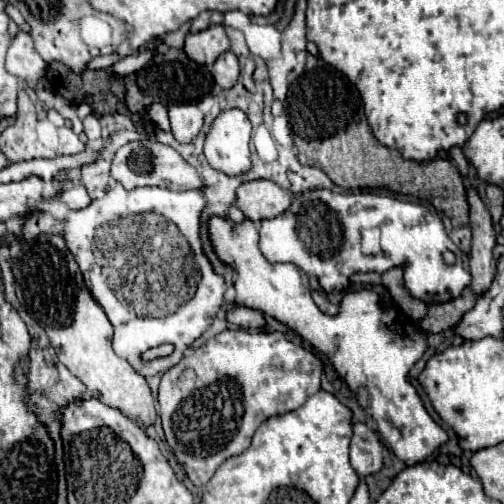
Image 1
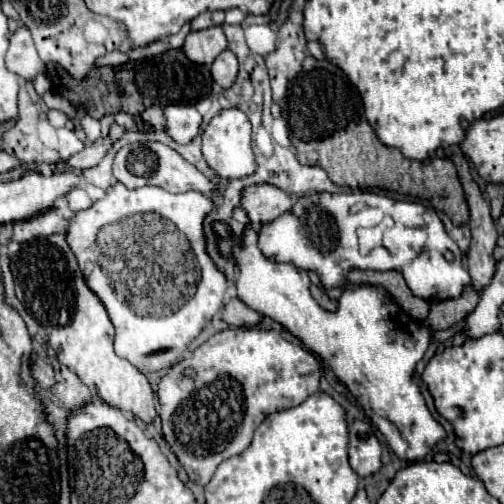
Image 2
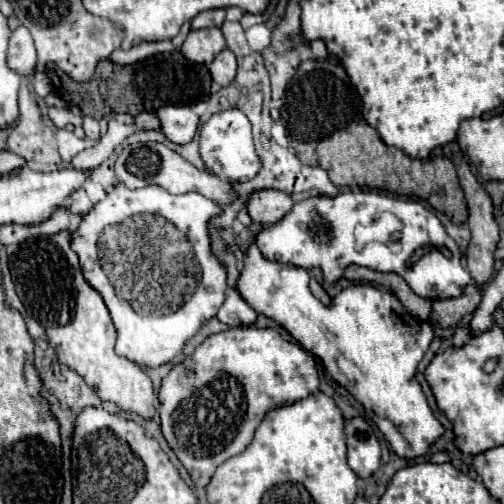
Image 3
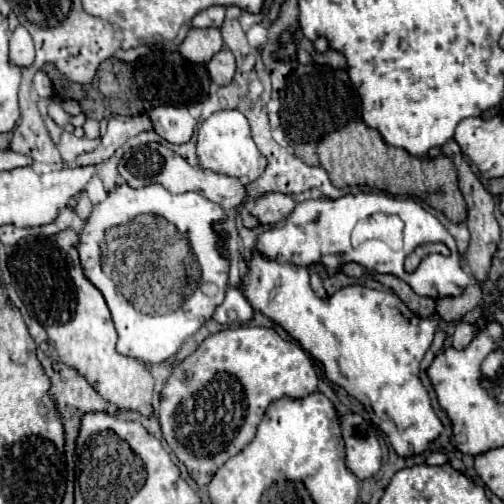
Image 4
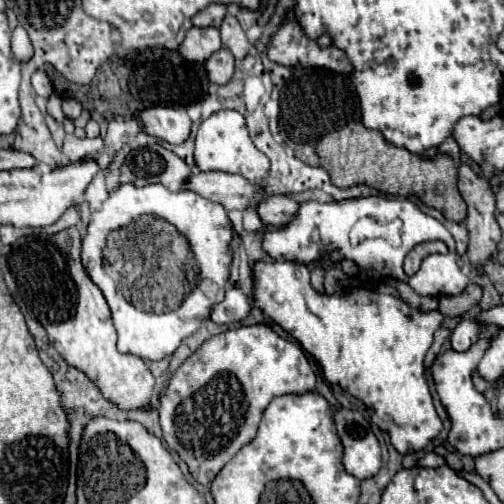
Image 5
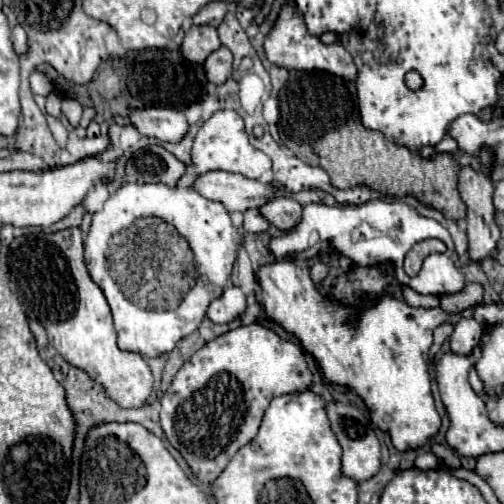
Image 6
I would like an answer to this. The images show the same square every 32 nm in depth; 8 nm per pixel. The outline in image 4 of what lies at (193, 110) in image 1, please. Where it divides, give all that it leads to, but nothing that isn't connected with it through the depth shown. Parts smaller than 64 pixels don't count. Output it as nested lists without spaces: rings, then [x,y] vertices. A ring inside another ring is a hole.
[[[164,106],[164,108],[154,108],[150,112],[146,112],[148,116],[152,116],[152,120],[156,120],[156,132],[172,142],[172,144],[184,144],[192,138],[194,128],[196,128],[196,118],[188,112],[188,108],[172,108],[172,106]]]

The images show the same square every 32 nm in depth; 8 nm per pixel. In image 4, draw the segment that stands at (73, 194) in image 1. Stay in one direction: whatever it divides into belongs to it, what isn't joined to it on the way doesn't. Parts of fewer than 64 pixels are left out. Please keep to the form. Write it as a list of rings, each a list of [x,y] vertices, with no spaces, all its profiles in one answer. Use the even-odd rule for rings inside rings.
[[[80,192],[80,194],[76,196],[76,202],[74,202],[72,210],[74,210],[80,218],[86,218],[86,216],[88,216],[88,212],[92,210],[92,204],[90,204],[90,200],[88,200],[86,192]]]

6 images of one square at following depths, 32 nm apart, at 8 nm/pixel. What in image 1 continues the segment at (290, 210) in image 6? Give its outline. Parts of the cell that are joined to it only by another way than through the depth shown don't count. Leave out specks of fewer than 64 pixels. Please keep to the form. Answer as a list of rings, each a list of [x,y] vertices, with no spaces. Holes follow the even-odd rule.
[[[272,180],[242,182],[236,190],[236,206],[256,224],[266,218],[276,218],[288,204],[292,204],[290,194]]]

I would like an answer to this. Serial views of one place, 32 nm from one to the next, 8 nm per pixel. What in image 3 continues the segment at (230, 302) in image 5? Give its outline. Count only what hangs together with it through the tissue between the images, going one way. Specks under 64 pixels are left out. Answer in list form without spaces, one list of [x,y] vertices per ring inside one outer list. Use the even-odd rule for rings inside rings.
[[[232,292],[218,310],[216,318],[228,326],[250,326],[256,322],[258,314],[240,298],[238,292]]]

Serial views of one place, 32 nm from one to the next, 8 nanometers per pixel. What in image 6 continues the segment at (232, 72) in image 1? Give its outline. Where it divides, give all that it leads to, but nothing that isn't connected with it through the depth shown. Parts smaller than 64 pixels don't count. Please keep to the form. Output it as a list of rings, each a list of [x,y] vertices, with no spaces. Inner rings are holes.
[[[224,46],[218,48],[206,58],[204,68],[212,84],[224,84],[232,76],[232,52],[228,52],[228,48]]]

